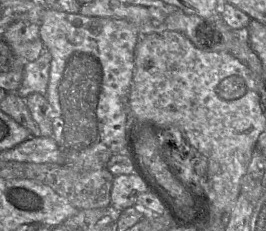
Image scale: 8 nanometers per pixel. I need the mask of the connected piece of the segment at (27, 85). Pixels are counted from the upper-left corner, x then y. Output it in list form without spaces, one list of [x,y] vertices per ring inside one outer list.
[[[45,47],[35,61],[26,62],[21,86],[16,92],[18,95],[25,98],[36,92],[45,96],[49,82],[51,59],[52,55]]]

